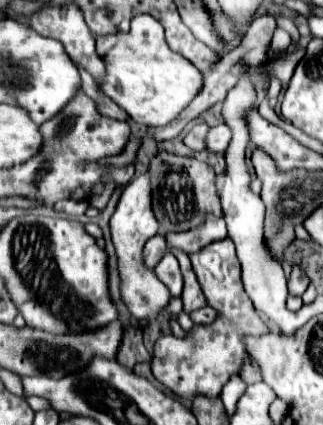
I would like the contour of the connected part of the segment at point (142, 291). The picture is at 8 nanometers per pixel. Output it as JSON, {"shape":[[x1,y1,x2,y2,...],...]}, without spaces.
{"shape":[[144,172,136,176,120,196,120,202,116,206,116,212,110,218,110,232,112,232,112,242,118,254,118,268,120,268,120,290,126,306,138,320,152,320,158,318,164,308,168,308,170,294,168,288,156,278,148,266,144,266,144,244,148,238,152,238,158,232,158,222,152,212,152,186,150,186,150,174]]}

